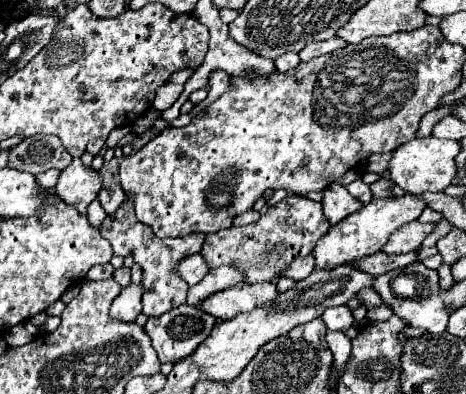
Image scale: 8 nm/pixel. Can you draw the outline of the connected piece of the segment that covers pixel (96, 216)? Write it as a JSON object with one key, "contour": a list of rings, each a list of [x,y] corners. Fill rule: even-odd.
{"contour":[[[93,200],[93,202],[89,204],[89,210],[87,210],[87,218],[89,218],[89,222],[93,222],[93,224],[95,224],[95,228],[99,228],[99,226],[101,226],[103,216],[105,216],[103,206],[99,204],[99,200]]]}

